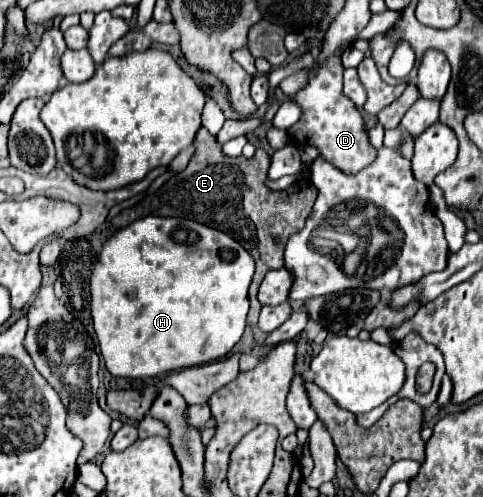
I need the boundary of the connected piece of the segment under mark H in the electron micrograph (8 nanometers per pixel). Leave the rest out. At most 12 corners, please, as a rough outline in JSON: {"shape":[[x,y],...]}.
{"shape":[[178,217],[116,231],[90,275],[114,377],[240,341],[254,259]]}

